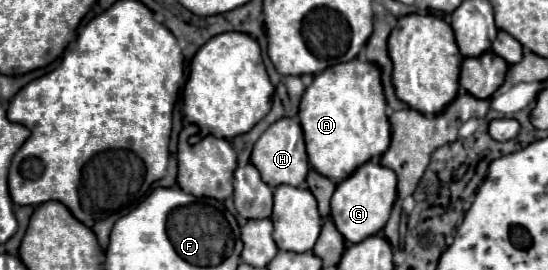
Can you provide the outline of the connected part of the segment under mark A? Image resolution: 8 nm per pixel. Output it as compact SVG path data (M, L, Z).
M352 59L314 75L312 85L302 95L298 117L304 129L310 165L336 181L350 177L358 165L376 161L390 145L386 97L376 63Z

